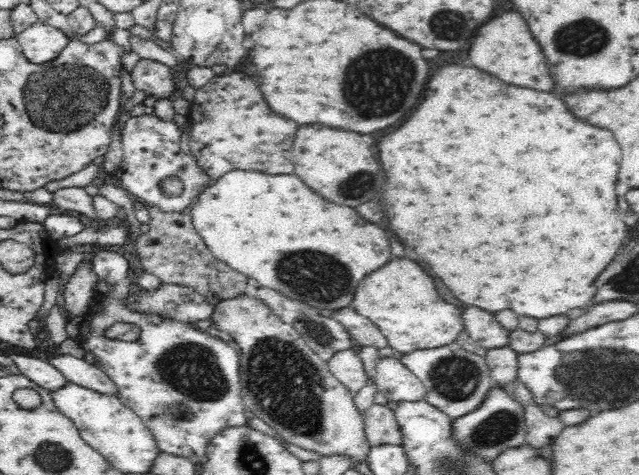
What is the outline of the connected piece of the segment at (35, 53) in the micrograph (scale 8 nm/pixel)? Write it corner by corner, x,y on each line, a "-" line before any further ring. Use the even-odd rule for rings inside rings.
36,20
16,36
22,53
32,63
44,63
54,59
72,40
60,28
40,20

